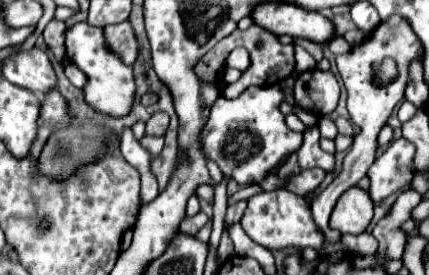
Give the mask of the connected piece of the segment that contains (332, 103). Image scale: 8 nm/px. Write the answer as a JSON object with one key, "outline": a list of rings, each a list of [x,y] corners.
{"outline":[[[315,68],[311,86],[311,104],[305,104],[305,108],[315,108],[309,112],[313,112],[315,116],[325,116],[335,110],[337,100],[339,100],[339,84],[333,72],[331,70],[321,72]]]}

